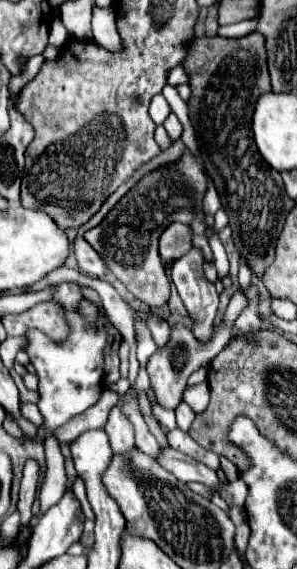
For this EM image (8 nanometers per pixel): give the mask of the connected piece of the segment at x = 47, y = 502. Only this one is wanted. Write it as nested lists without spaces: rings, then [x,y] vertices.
[[[49,434],[49,436],[45,436],[43,446],[45,446],[45,464],[47,464],[47,470],[45,470],[45,476],[43,476],[43,482],[41,482],[41,488],[39,488],[39,502],[41,502],[41,506],[39,506],[39,512],[31,518],[31,532],[39,524],[37,520],[55,502],[61,500],[61,496],[65,492],[65,484],[67,484],[65,460],[63,460],[63,454],[59,450],[59,440],[53,434]]]

